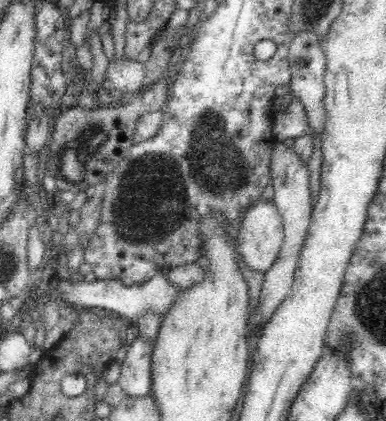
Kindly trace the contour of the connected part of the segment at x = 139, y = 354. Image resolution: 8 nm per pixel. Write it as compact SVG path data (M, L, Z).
M139 334L129 346L117 380L126 396L144 396L150 393L153 348L154 342L142 340Z

